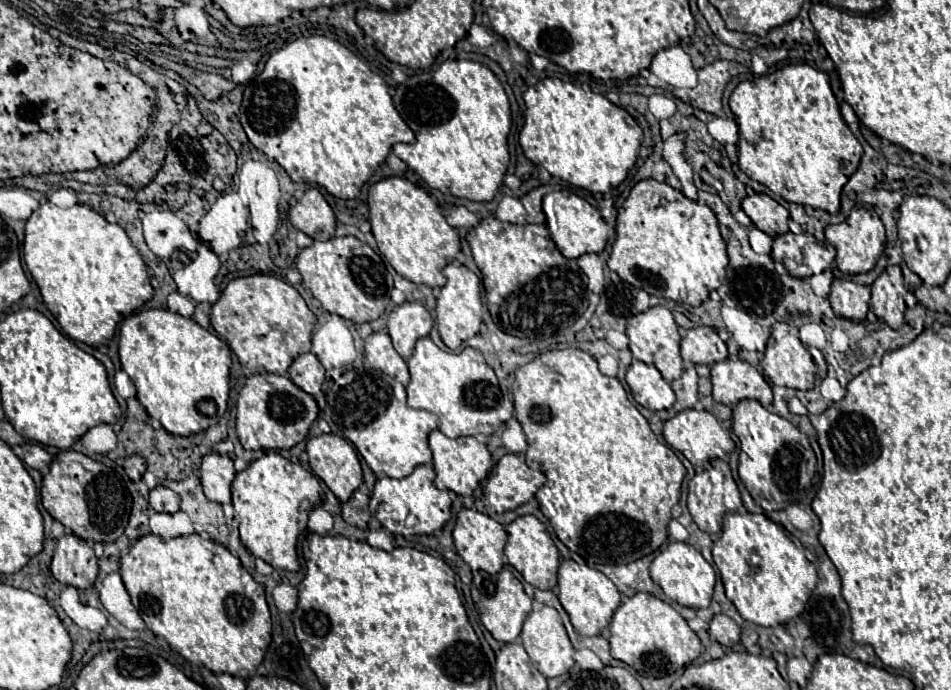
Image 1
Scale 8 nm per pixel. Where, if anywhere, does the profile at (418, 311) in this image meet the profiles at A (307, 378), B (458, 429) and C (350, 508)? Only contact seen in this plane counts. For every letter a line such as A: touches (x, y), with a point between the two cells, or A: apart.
A: apart
B: touches (415, 344)
C: apart

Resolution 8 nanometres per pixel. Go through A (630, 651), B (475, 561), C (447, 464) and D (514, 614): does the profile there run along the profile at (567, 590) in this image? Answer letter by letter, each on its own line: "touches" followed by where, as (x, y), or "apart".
A: touches (613, 613)
B: apart
C: apart
D: apart

